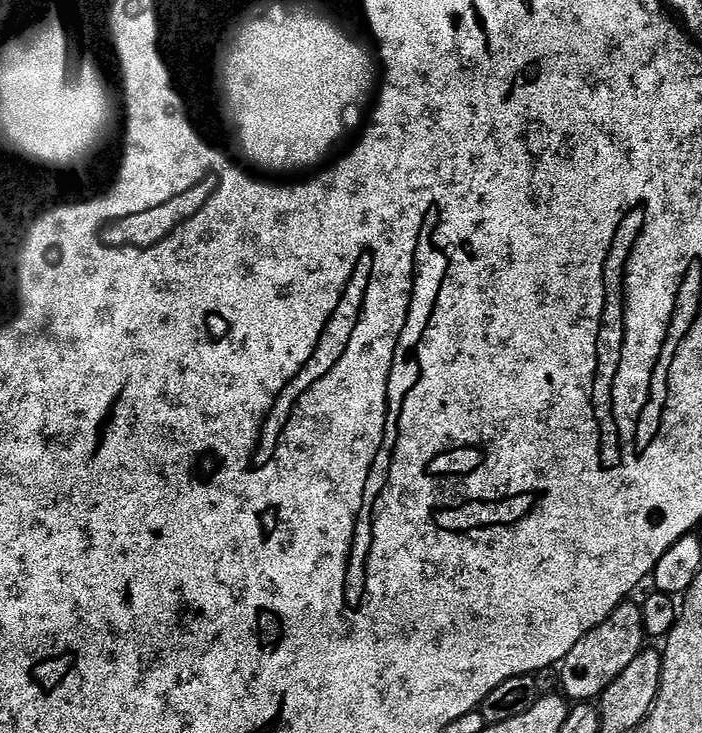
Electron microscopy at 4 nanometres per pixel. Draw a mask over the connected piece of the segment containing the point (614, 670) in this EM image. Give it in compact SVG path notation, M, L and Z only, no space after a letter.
M632 603L619 604L608 615L606 622L587 632L578 642L578 646L574 646L574 650L570 650L570 654L566 654L566 658L560 661L560 684L564 687L563 695L569 701L595 701L607 690L610 682L614 682L614 678L618 678L618 674L622 674L622 670L626 670L626 666L630 666L630 662L634 662L634 658L638 658L638 654L644 651L646 633L642 610L639 603Z

